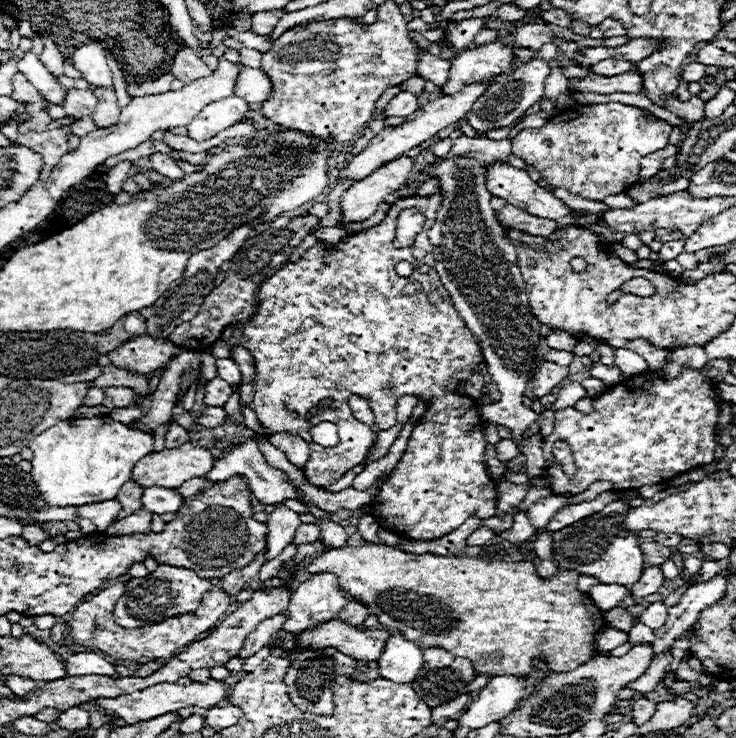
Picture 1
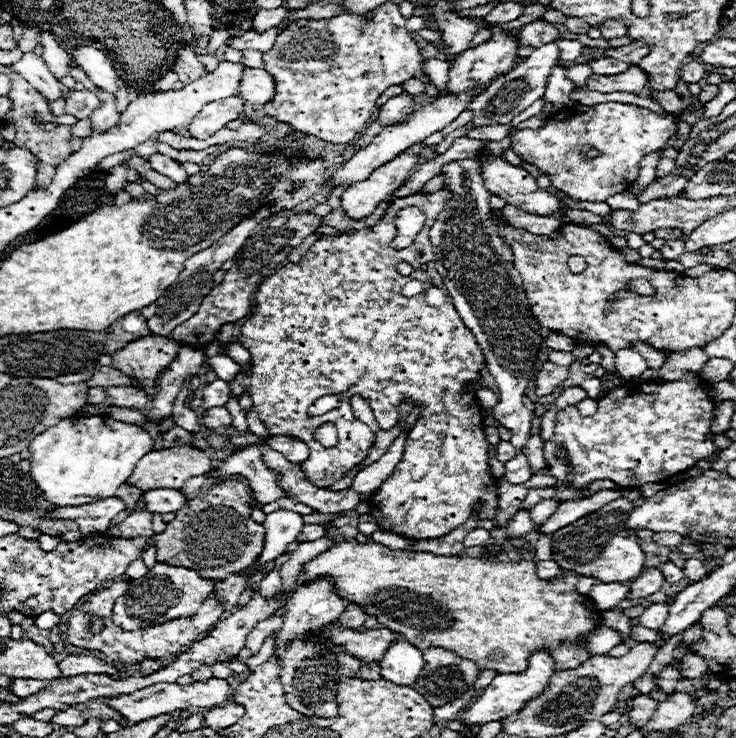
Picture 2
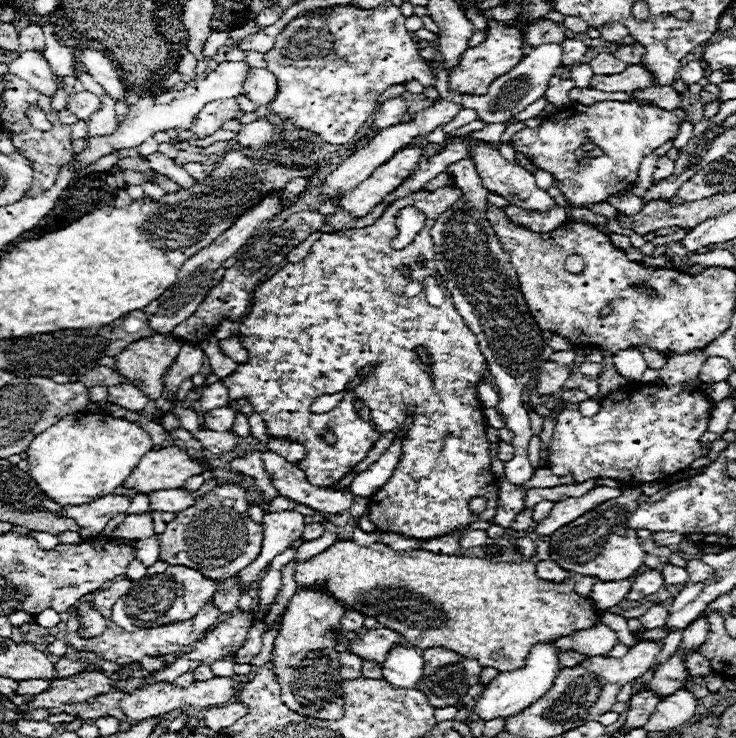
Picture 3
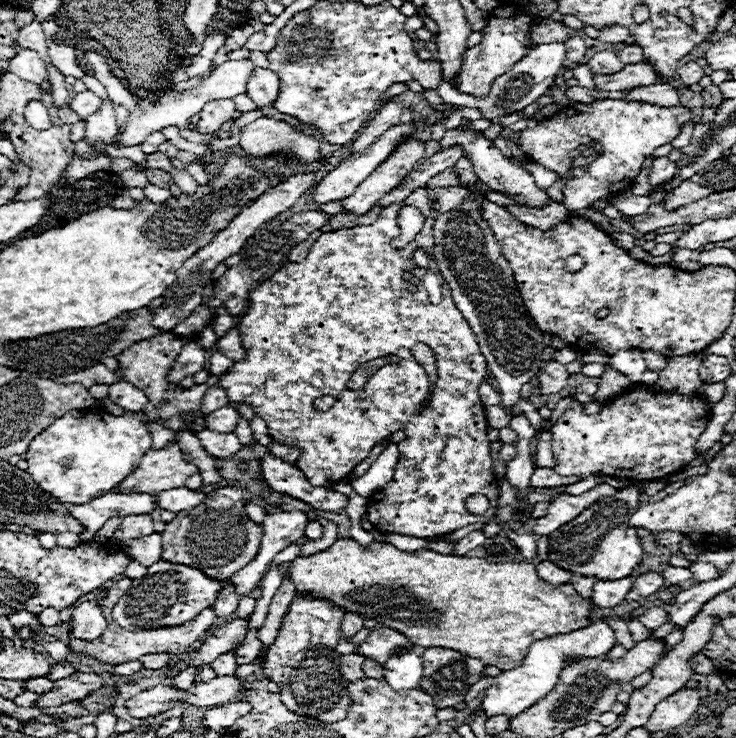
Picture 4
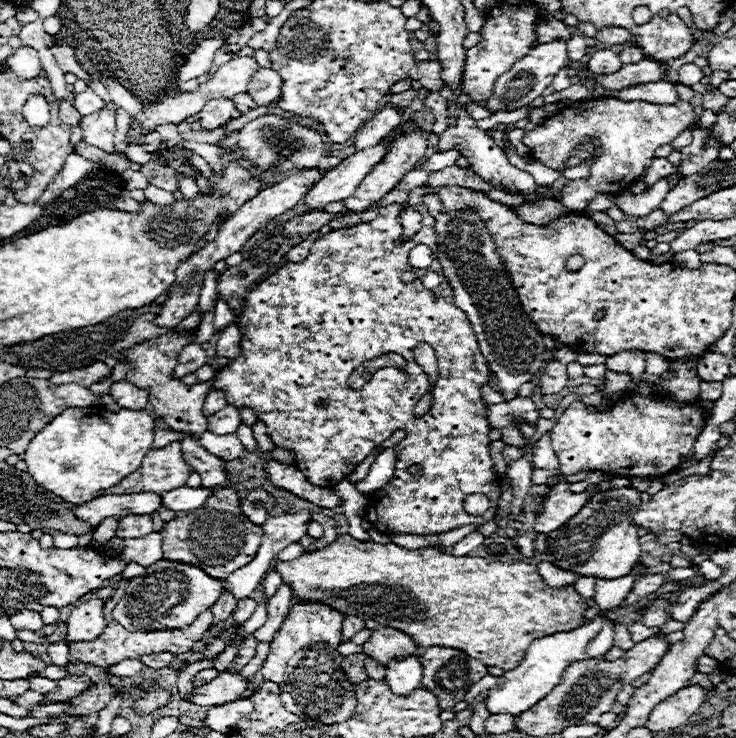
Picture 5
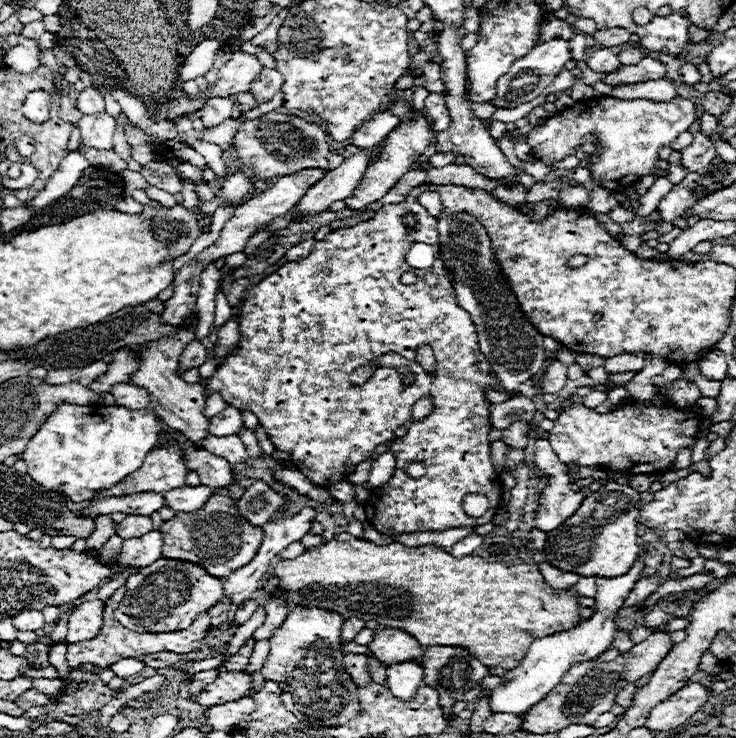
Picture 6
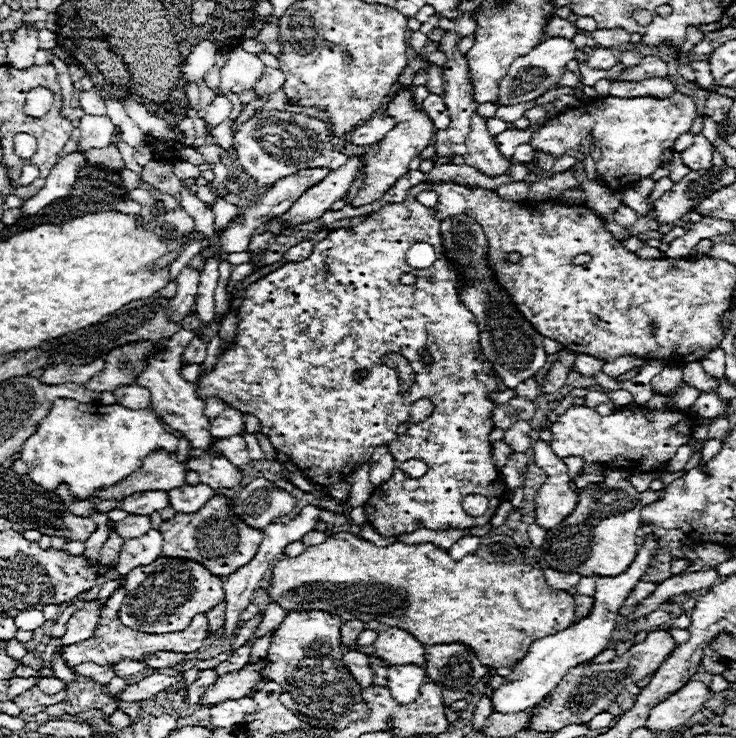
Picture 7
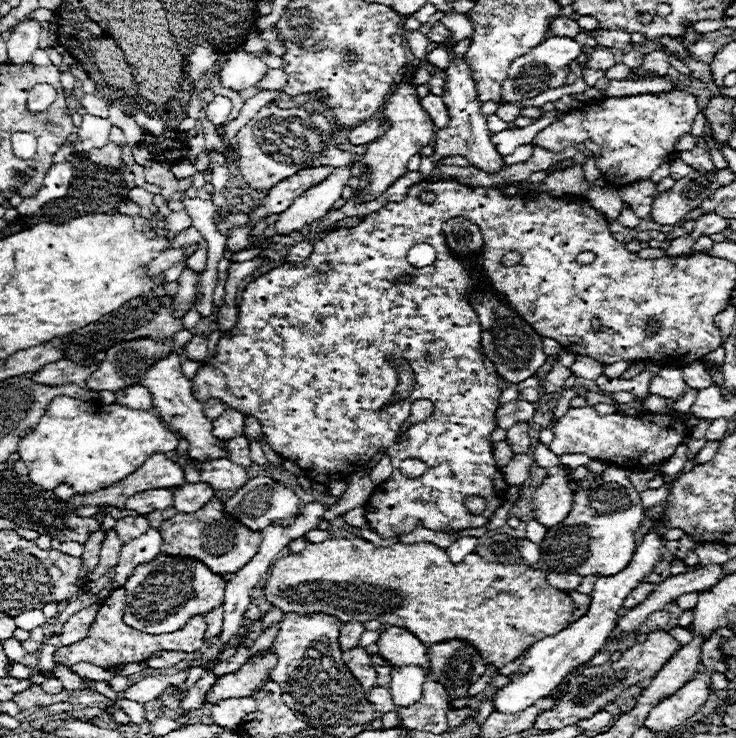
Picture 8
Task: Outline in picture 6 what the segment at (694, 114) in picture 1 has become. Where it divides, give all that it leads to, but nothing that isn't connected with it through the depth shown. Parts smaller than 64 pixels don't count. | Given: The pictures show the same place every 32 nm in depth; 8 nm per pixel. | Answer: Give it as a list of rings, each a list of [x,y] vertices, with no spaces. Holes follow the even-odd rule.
[[[666,78],[660,80],[646,80],[636,84],[622,84],[612,88],[614,98],[634,100],[634,98],[648,98],[648,100],[672,100],[676,96],[674,84]]]

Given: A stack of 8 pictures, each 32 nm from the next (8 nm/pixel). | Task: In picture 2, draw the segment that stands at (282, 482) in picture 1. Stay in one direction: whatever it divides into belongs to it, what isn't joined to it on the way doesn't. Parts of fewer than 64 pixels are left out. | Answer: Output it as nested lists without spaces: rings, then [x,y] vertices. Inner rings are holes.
[[[250,446],[246,450],[240,450],[232,454],[226,462],[222,462],[216,470],[212,470],[212,476],[218,474],[242,474],[248,478],[250,488],[256,494],[256,500],[260,504],[270,504],[284,496],[282,488],[276,486],[276,472],[270,472],[262,460],[262,452],[258,446]]]

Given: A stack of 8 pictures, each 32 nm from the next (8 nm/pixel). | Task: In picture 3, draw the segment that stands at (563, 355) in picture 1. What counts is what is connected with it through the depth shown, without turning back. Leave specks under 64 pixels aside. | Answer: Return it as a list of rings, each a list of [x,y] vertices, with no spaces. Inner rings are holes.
[[[558,350],[558,352],[552,352],[550,360],[552,360],[552,362],[558,362],[558,364],[562,364],[562,366],[566,366],[566,364],[570,364],[570,362],[576,360],[576,354],[574,354],[572,350]]]

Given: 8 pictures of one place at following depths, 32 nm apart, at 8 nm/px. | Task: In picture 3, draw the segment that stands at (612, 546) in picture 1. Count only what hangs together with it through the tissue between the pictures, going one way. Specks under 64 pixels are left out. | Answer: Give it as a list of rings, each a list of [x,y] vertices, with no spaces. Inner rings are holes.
[[[638,486],[622,490],[620,496],[606,500],[598,508],[592,508],[578,520],[558,528],[550,536],[550,560],[556,562],[564,570],[572,570],[582,576],[596,576],[604,582],[610,580],[624,580],[634,576],[634,572],[644,562],[644,550],[638,542],[636,530],[626,526],[626,520],[634,508],[638,508],[636,500],[640,498],[642,490]]]

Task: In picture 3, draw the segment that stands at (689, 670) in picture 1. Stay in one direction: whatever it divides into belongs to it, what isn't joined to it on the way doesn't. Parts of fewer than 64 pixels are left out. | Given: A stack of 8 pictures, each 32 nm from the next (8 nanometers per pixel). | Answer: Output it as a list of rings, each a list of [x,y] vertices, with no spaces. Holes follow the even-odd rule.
[[[692,652],[686,658],[686,668],[690,670],[690,676],[708,676],[708,674],[712,674],[710,662],[702,654],[698,654],[698,652]]]

